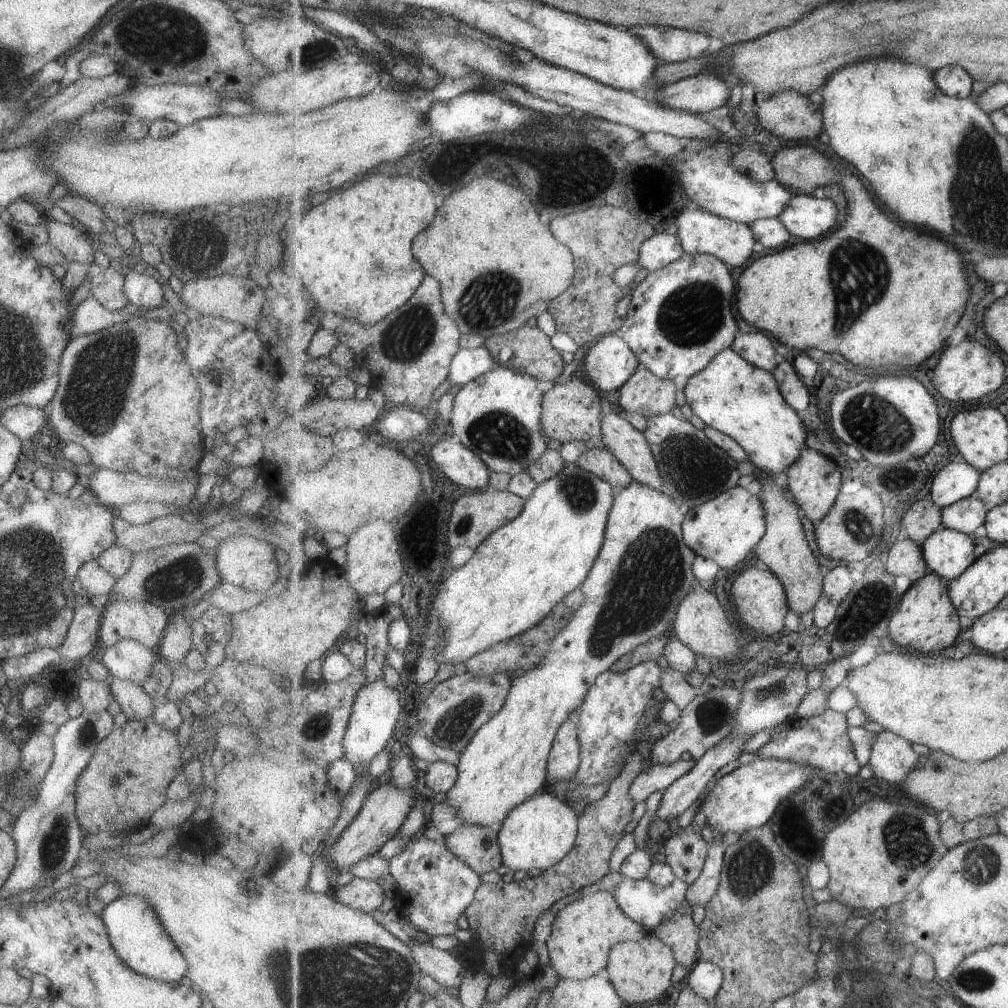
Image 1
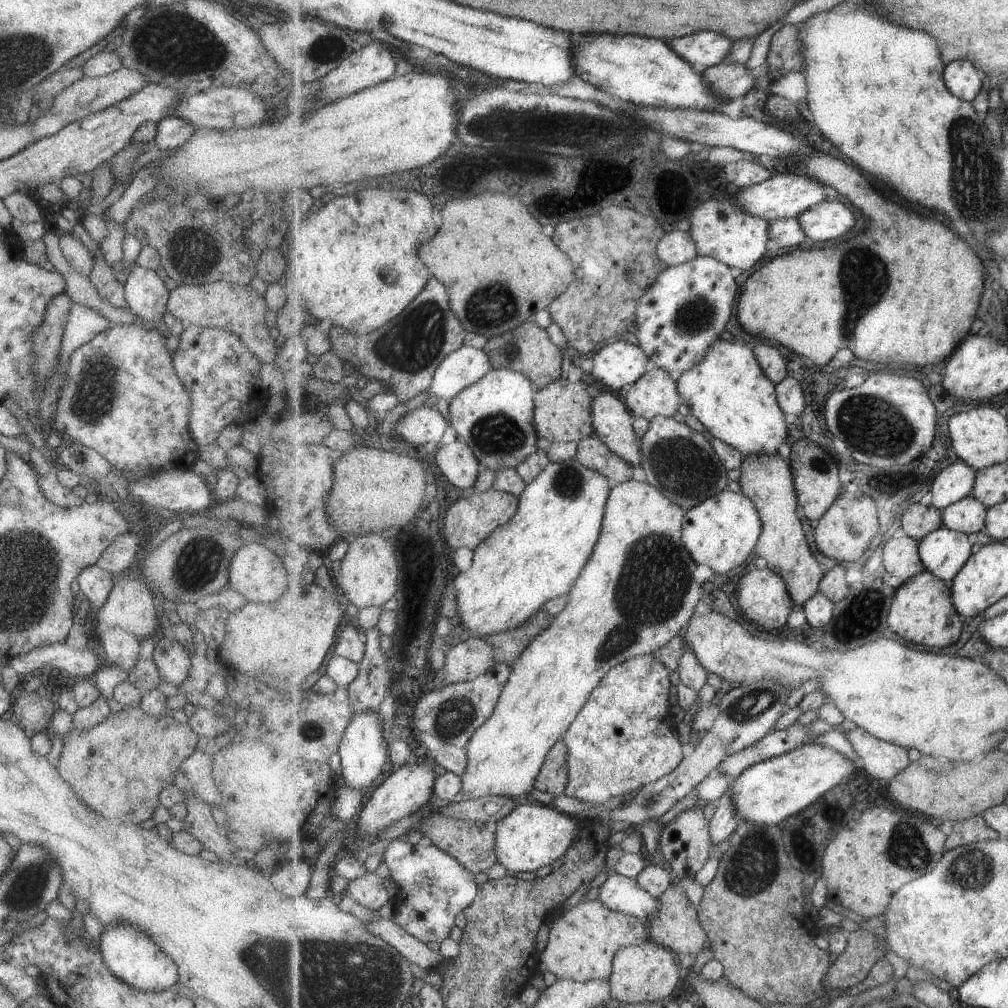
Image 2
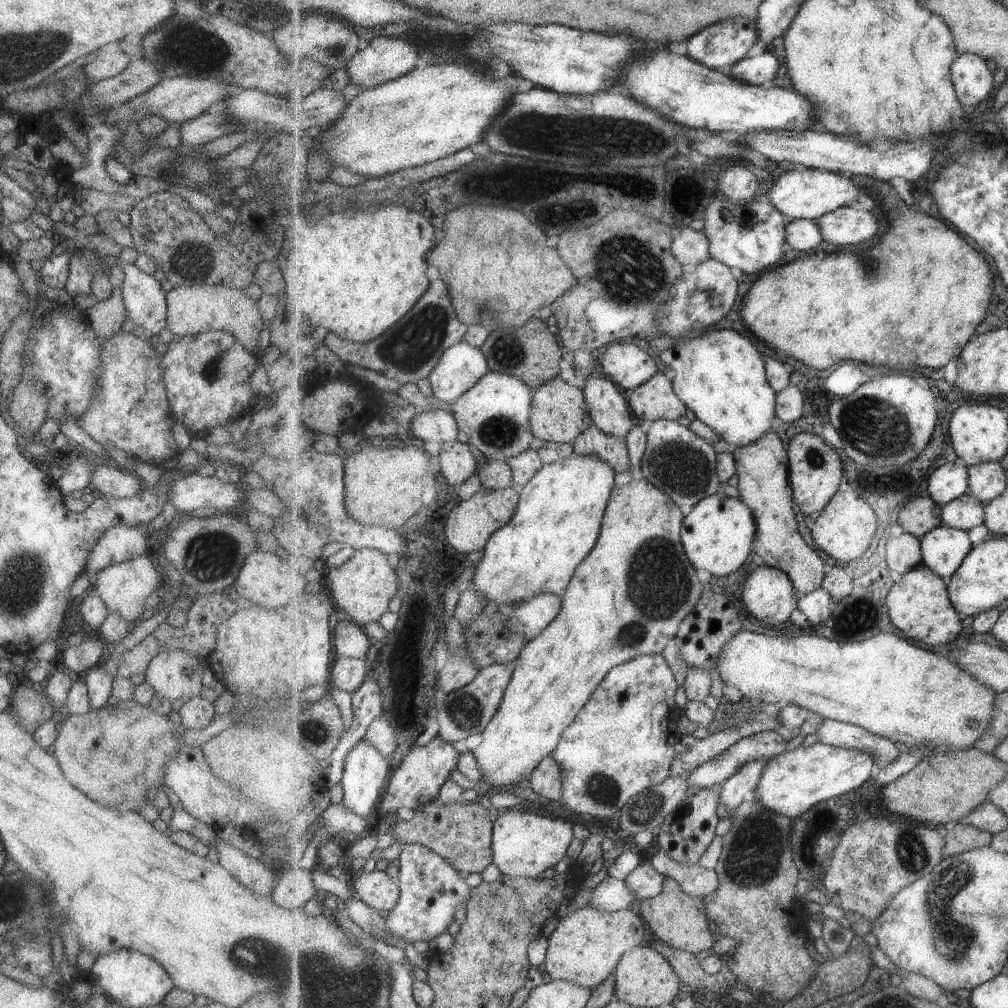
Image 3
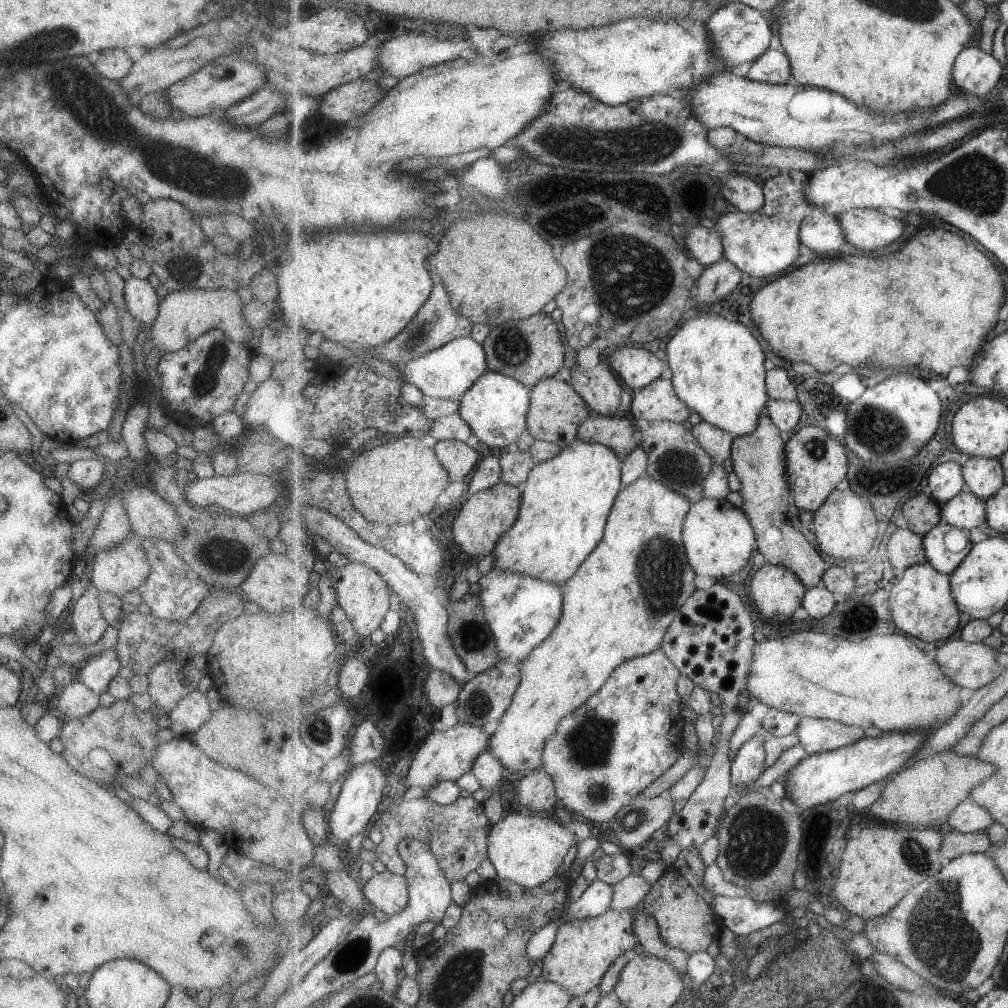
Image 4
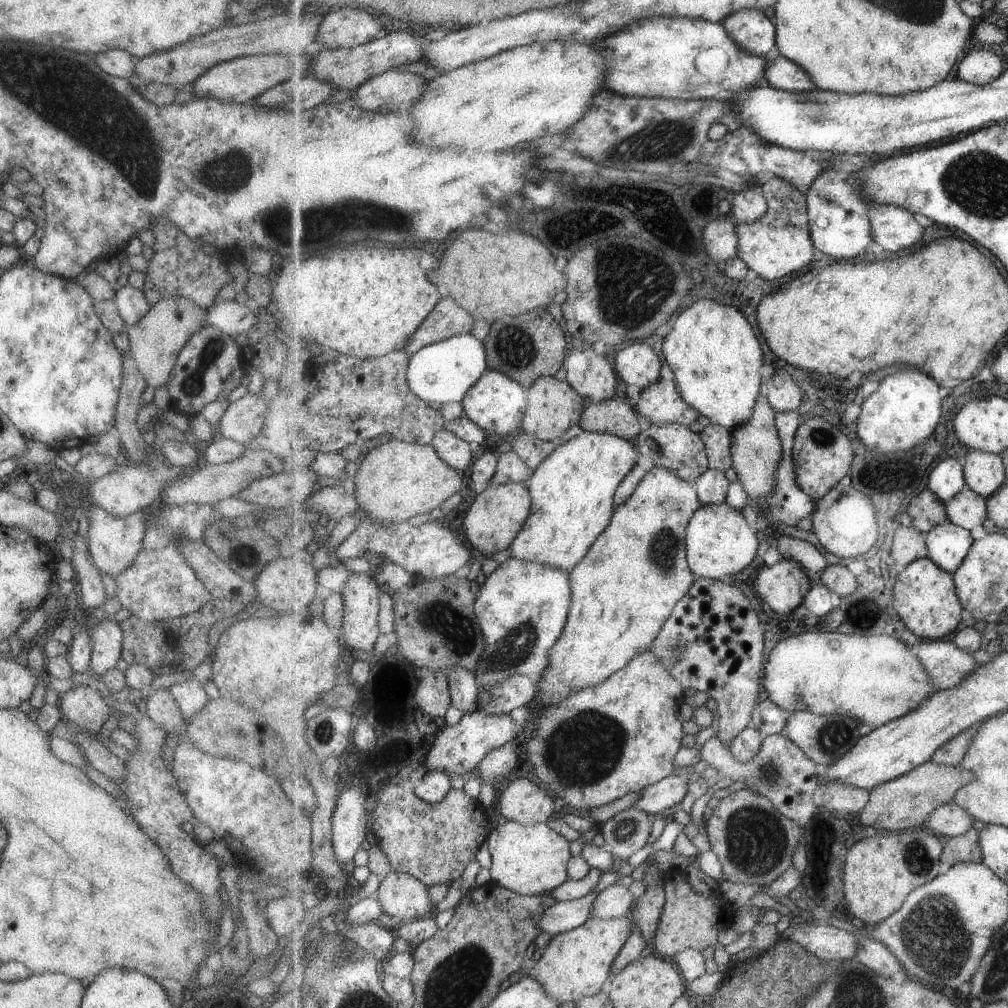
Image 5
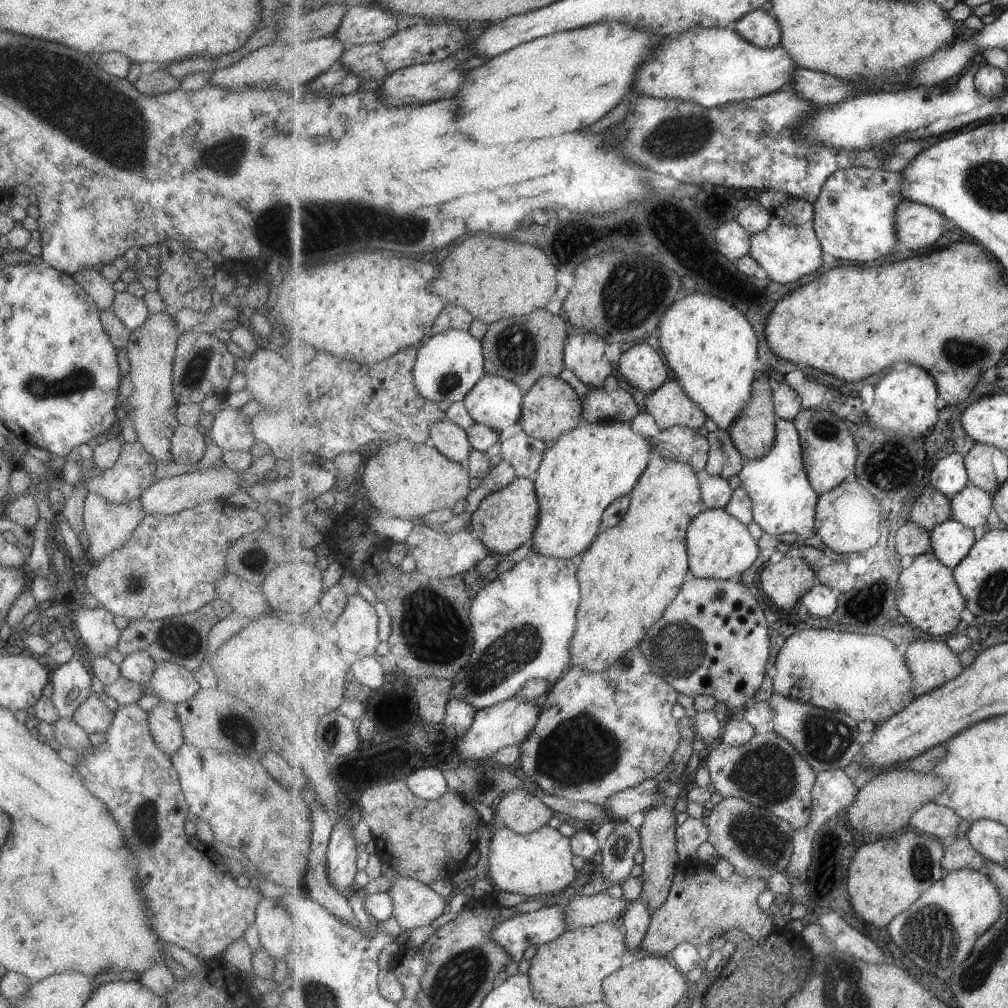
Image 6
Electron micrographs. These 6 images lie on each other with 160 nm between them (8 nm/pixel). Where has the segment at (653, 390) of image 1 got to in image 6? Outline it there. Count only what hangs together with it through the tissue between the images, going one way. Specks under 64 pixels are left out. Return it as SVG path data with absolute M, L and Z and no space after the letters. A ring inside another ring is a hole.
M666 380L665 384L646 396L646 412L653 416L658 428L662 431L675 425L686 426L697 430L705 424L707 413L695 402L680 384L679 380Z

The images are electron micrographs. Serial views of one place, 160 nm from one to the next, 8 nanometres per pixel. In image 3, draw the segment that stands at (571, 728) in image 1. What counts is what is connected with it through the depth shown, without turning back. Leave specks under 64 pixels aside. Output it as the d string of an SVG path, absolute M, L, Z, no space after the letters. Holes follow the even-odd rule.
M547 755L535 769L529 780L532 795L537 794L553 803L561 802L563 796L562 768L554 755Z

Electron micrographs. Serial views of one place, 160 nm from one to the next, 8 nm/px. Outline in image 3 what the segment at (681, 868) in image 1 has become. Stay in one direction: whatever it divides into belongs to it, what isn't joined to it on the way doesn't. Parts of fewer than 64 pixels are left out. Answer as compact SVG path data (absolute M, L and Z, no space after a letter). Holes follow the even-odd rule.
M704 787L695 796L679 803L679 806L667 816L658 828L656 842L670 858L684 866L698 865L701 857L707 852L716 837L716 828L719 824L717 806L720 802L721 788Z

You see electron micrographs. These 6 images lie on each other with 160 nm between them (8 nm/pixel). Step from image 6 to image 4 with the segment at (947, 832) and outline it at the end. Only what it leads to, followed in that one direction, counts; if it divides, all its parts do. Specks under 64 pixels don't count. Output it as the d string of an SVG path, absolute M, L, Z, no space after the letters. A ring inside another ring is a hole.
M973 799L963 801L945 821L943 828L951 828L962 833L986 831L996 818L987 807L977 804Z

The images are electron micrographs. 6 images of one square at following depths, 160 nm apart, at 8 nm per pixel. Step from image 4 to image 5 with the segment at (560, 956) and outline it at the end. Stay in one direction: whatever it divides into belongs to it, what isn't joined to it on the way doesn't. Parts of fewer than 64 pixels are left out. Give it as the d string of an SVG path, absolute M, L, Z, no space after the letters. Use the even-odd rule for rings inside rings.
M630 915L614 919L593 916L573 930L556 934L539 956L535 957L533 975L548 995L568 1003L602 991L611 974L614 960L626 946L635 924Z

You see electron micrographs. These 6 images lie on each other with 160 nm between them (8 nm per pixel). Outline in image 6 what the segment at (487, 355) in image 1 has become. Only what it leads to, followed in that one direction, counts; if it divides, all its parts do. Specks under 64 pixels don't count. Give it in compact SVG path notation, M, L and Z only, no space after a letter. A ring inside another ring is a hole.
M451 329L435 335L418 349L418 359L414 366L414 383L419 394L435 402L463 401L474 390L477 383L487 374L486 352L483 341L473 336L471 331Z

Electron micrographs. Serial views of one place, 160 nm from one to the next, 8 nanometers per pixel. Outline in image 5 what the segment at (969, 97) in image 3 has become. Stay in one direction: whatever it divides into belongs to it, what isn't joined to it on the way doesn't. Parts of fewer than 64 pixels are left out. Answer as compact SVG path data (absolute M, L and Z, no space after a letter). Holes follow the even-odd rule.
M983 49L969 51L956 69L956 74L960 79L976 85L992 83L1004 72L1003 60L997 54Z

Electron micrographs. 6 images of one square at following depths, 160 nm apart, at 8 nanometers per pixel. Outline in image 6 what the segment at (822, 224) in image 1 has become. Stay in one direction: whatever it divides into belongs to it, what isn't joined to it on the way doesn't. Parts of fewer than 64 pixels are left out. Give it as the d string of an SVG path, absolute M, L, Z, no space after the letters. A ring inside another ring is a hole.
M905 199L896 214L898 241L902 248L909 246L911 250L933 246L941 238L945 222L946 216L936 208Z

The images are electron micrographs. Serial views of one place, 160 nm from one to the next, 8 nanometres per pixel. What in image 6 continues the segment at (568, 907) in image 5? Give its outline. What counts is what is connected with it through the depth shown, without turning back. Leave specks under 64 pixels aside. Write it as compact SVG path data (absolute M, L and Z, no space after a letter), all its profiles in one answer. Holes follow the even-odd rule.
M566 904L543 907L534 912L521 913L507 919L492 931L492 937L502 944L517 964L529 946L557 940L566 930Z

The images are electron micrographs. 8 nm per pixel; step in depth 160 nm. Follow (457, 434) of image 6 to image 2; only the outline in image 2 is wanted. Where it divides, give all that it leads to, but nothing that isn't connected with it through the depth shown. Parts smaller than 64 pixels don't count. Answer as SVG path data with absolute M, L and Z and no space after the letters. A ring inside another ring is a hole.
M463 440L441 444L435 455L436 464L454 486L471 488L475 486L479 473L480 460L473 449Z

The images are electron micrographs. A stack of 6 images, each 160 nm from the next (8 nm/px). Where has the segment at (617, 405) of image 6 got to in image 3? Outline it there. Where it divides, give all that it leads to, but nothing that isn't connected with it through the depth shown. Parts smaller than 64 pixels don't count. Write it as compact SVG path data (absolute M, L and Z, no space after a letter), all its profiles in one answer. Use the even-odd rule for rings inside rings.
M594 424L582 432L573 443L575 453L607 461L617 474L632 470L632 460L626 439L607 434Z

